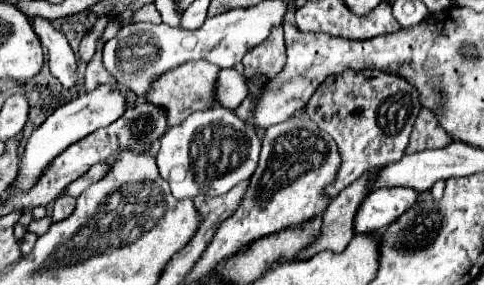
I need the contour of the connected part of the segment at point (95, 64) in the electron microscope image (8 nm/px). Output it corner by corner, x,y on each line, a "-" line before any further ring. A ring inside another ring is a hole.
97,48
93,60
87,64
87,70
85,70
85,88
87,90
93,90
97,84
117,84
115,78
111,76
109,78
109,72
103,68
103,62
101,62
101,50

